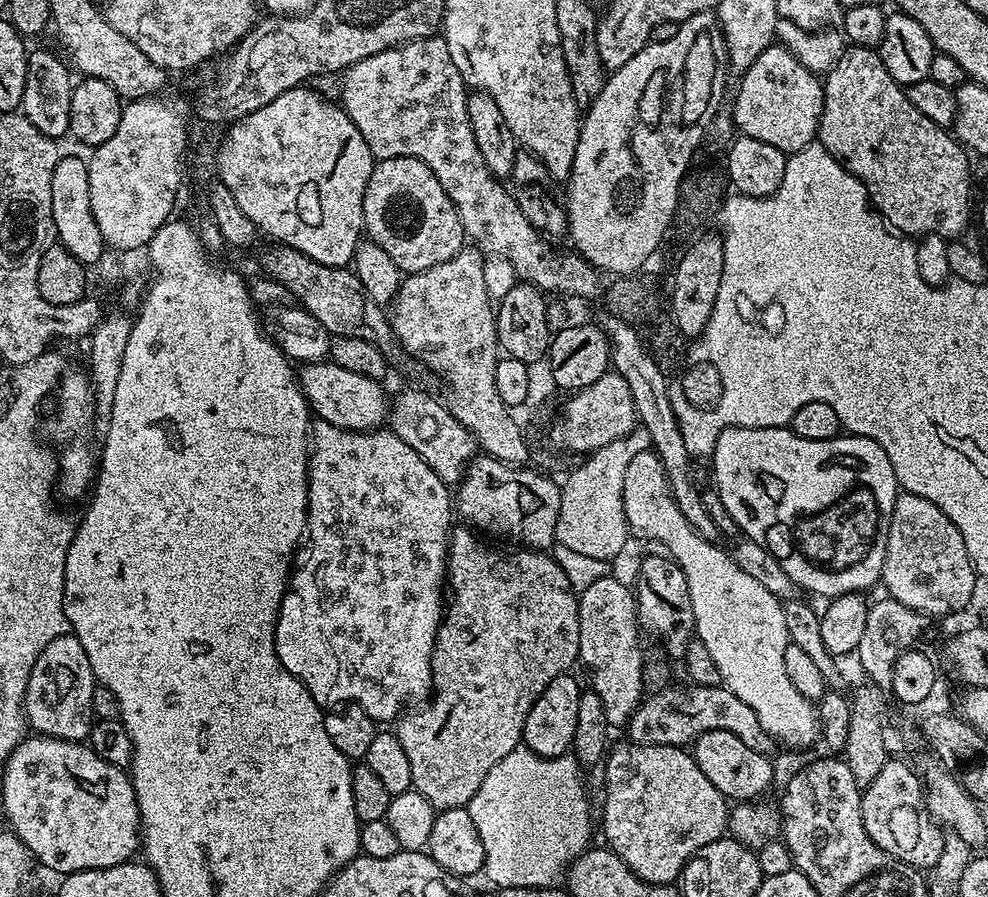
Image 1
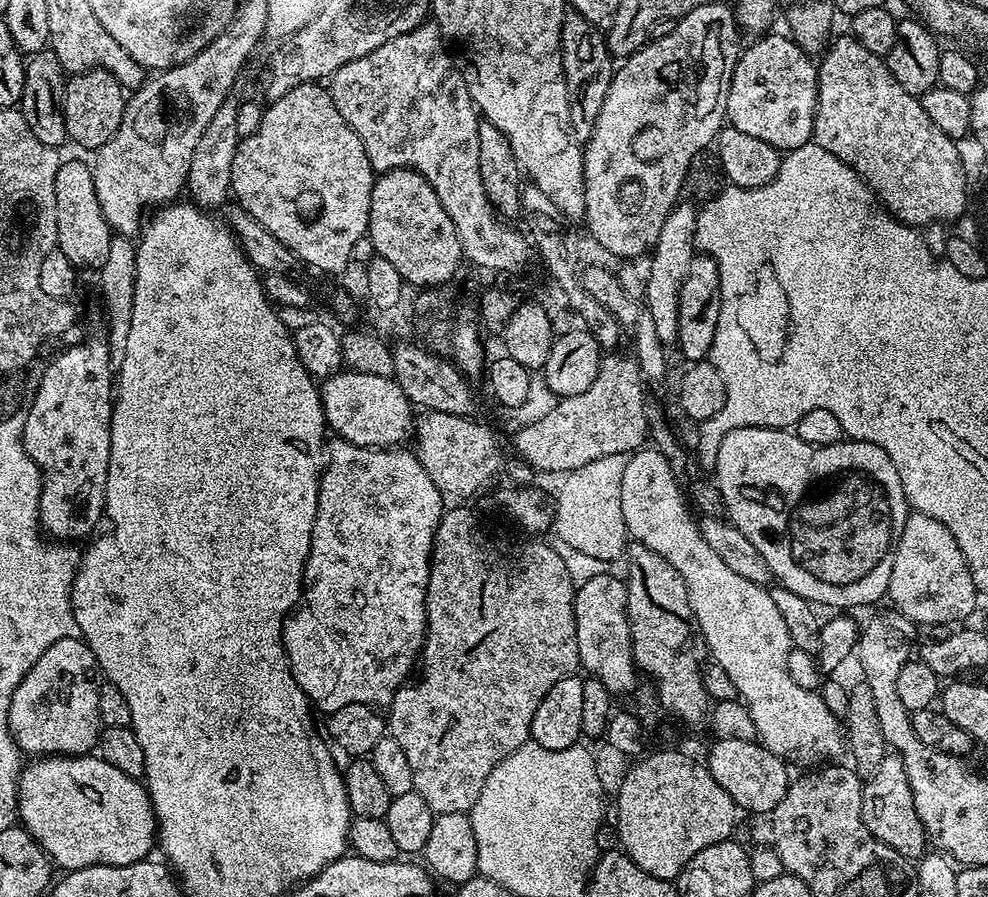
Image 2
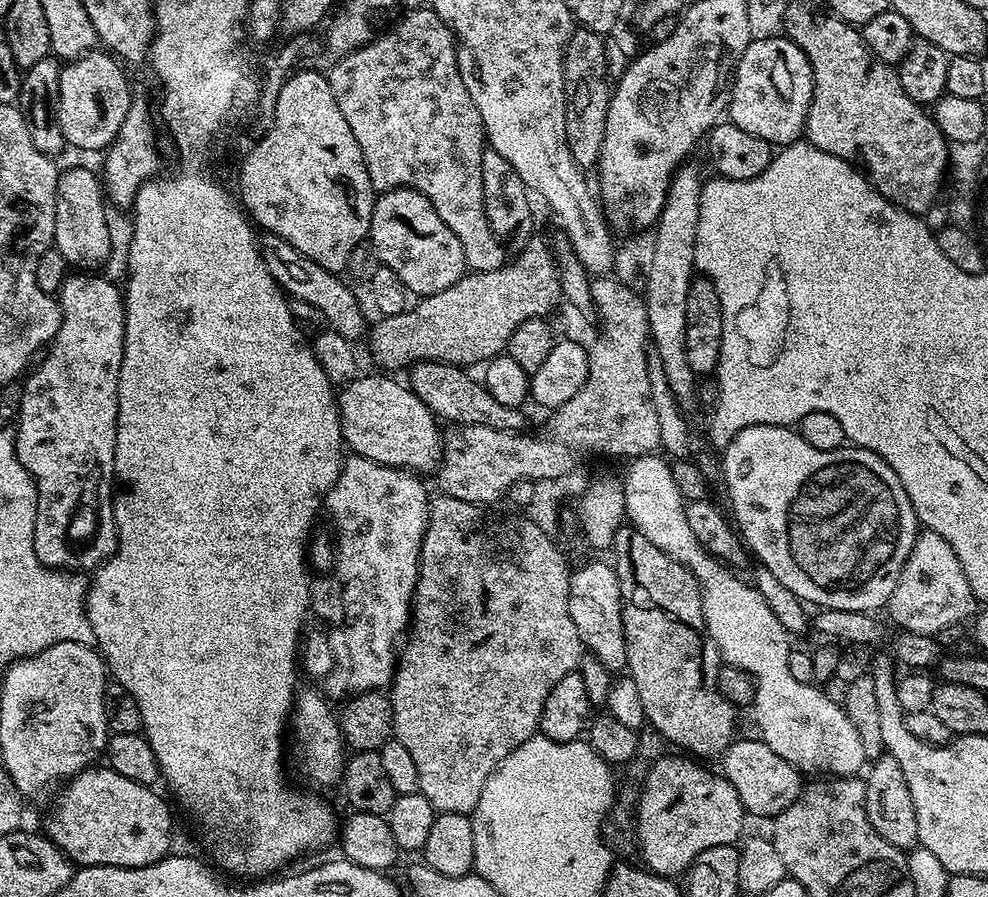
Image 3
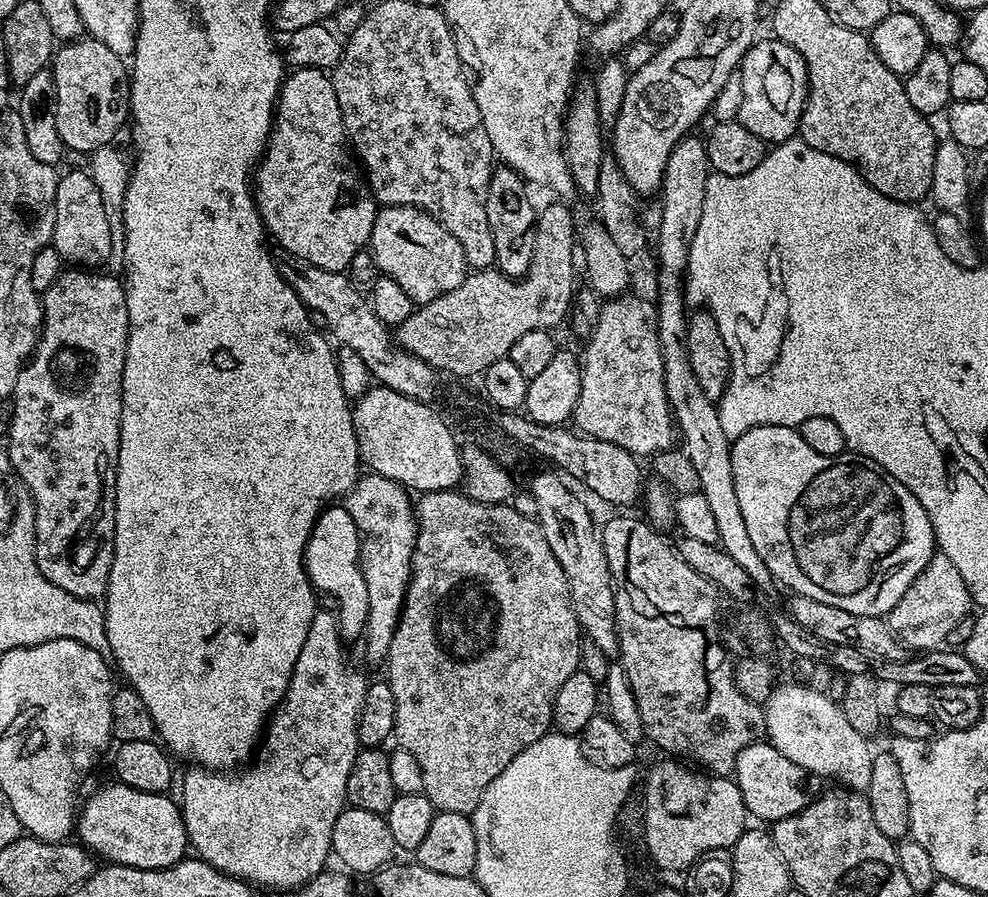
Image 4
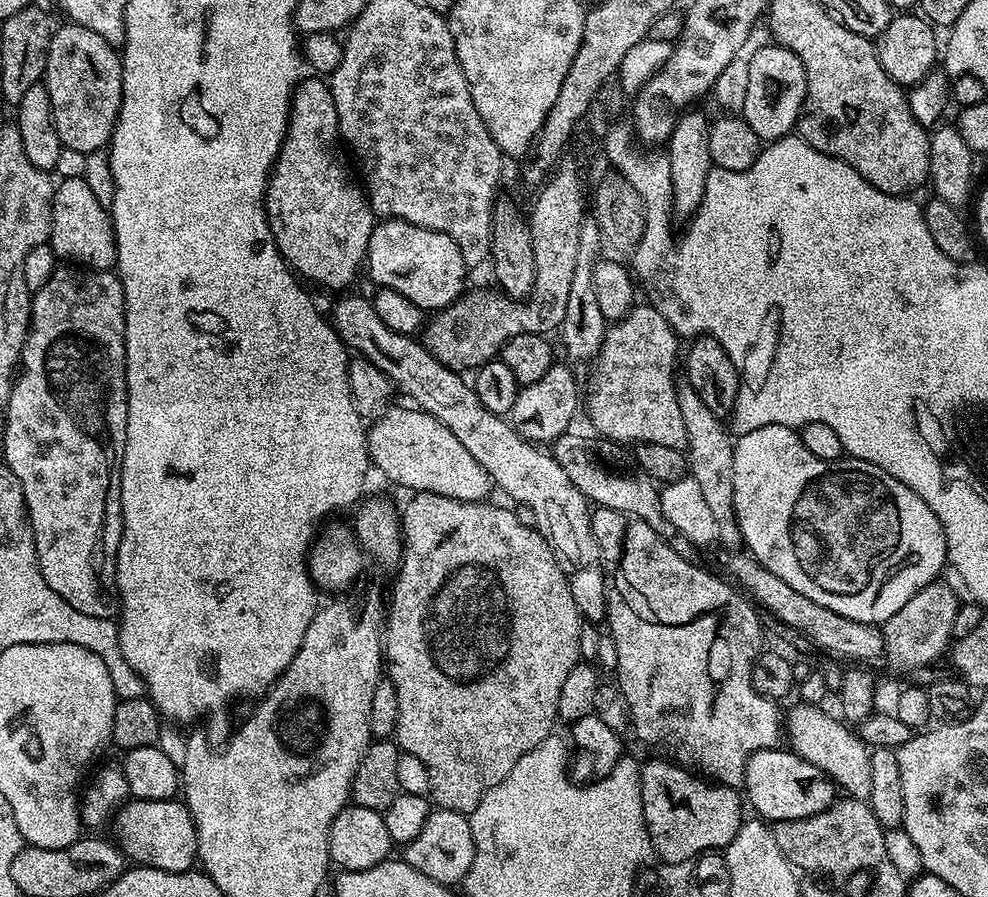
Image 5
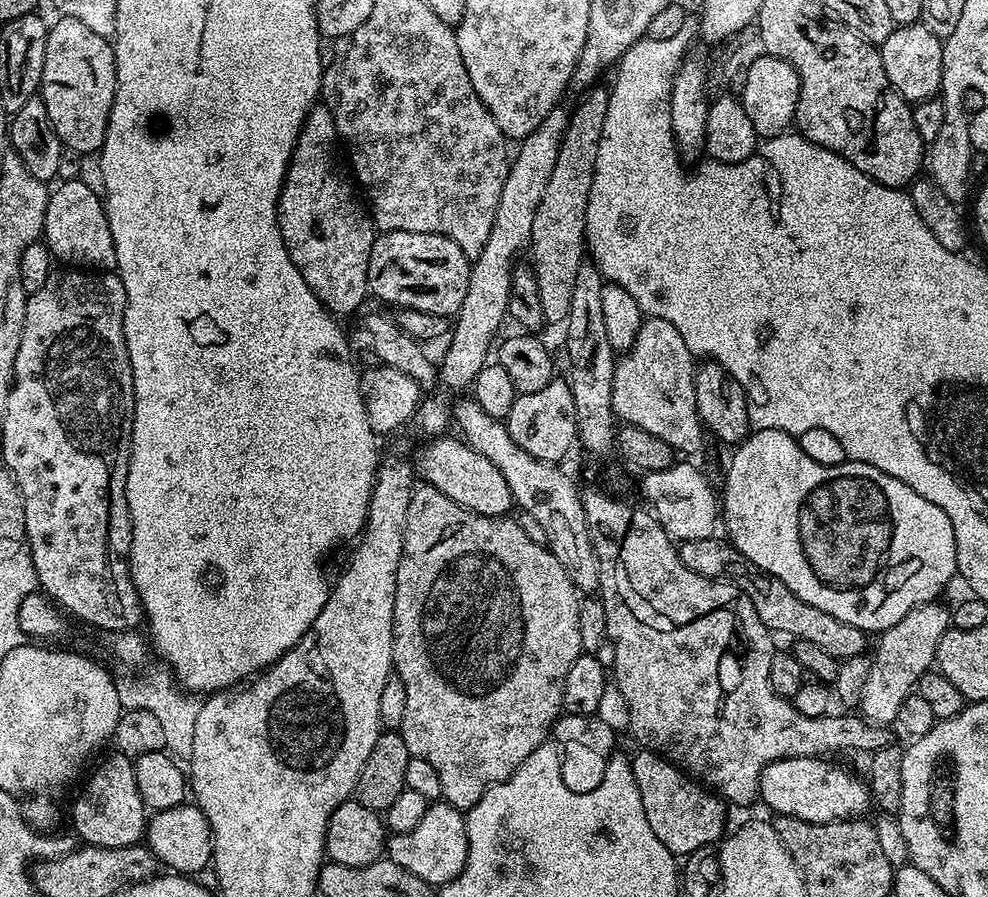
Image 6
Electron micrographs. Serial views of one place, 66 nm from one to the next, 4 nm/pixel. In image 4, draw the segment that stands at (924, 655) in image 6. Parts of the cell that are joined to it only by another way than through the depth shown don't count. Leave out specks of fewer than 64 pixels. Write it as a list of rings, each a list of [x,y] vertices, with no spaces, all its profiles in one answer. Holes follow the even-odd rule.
[[[936,554],[922,574],[910,582],[910,588],[906,594],[902,594],[902,598],[898,598],[898,606],[888,612],[886,619],[897,640],[909,649],[939,649],[947,641],[950,630],[954,630],[954,626],[958,626],[958,622],[969,615],[972,607],[972,596],[966,590],[966,582],[962,582],[962,574],[958,574],[954,562]]]

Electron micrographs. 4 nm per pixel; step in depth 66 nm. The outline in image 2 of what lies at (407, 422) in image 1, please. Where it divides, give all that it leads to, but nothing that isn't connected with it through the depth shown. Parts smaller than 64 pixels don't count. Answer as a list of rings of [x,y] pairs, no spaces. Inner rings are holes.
[[[425,411],[422,416],[424,417],[422,417],[421,420],[419,417],[414,424],[414,441],[416,440],[414,451],[416,453],[416,457],[422,462],[422,466],[426,470],[426,474],[430,474],[430,482],[434,482],[434,486],[438,486],[438,490],[444,493],[445,497],[452,498],[452,496],[476,496],[483,490],[483,488],[488,488],[495,482],[496,475],[498,475],[499,472],[502,472],[502,460],[500,464],[500,440],[494,433],[491,432],[490,429],[487,428],[486,425],[479,424],[479,422],[476,421],[476,418],[459,416],[458,414],[452,413]]]

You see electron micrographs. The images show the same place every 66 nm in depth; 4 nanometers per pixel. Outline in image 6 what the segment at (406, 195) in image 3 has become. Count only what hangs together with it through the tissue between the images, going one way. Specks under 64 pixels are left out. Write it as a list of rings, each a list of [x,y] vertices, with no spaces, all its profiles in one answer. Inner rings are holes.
[[[398,230],[397,232],[380,232],[376,240],[372,243],[370,250],[370,262],[368,263],[368,291],[374,297],[377,296],[384,304],[393,304],[393,309],[399,310],[409,308],[410,310],[422,310],[422,314],[434,314],[435,316],[455,317],[460,311],[462,302],[466,298],[466,286],[470,282],[471,263],[466,258],[466,254],[462,254],[462,250],[454,242],[450,242],[450,238],[439,236],[438,234],[414,234],[406,230]]]

